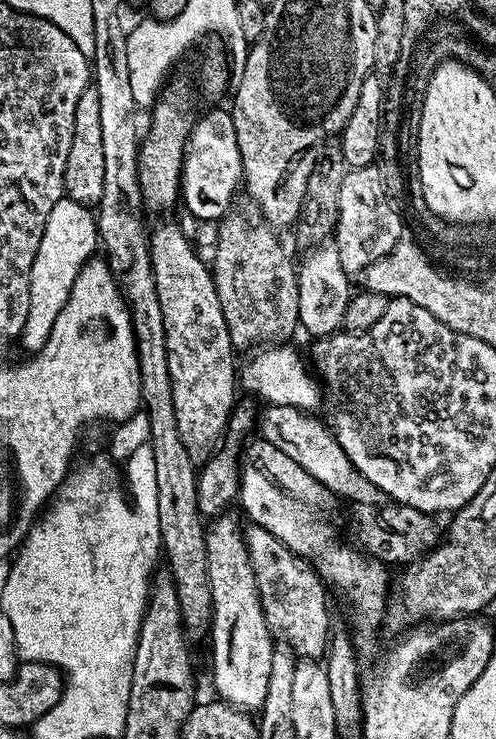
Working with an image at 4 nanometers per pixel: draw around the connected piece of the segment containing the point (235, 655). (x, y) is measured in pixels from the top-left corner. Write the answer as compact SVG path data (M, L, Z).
M230 515L215 517L206 528L206 562L212 591L212 684L223 703L256 714L266 702L274 637L262 610L242 524Z

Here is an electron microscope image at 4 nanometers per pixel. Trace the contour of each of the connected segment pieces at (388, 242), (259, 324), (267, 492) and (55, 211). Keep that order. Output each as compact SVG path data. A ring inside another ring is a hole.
M379 167L353 168L345 171L342 178L342 194L338 194L338 222L334 243L342 270L349 278L359 277L378 258L390 254L396 243L405 235L404 224L388 201L388 184Z
M233 203L231 212L219 221L216 257L210 260L218 302L222 302L233 349L280 346L298 332L298 268L258 205L240 203Z
M256 438L243 449L238 504L244 507L249 516L247 519L262 530L270 530L270 534L274 534L274 538L278 538L278 542L286 545L295 556L314 562L321 577L352 603L356 611L352 620L357 630L372 632L386 616L384 599L388 596L389 569L359 547L344 548L336 540L336 528L332 525L336 503L337 497L330 489L306 474L306 470L302 470L294 458L282 454L278 446L270 446L270 442Z
M68 197L54 204L38 244L30 276L30 309L26 326L19 335L19 341L35 354L46 344L54 321L58 318L66 299L70 296L74 280L81 272L82 266L95 255L99 243L99 232L96 226L95 213L87 206L74 202Z

